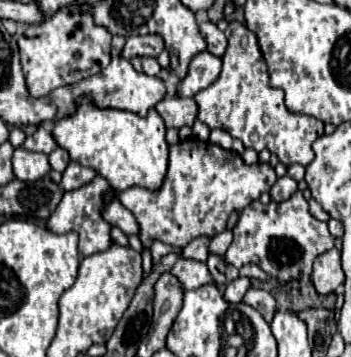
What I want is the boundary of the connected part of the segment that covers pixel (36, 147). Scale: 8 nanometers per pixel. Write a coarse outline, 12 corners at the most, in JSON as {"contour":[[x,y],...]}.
{"contour":[[46,127],[26,137],[28,151],[52,153],[58,147]]}

